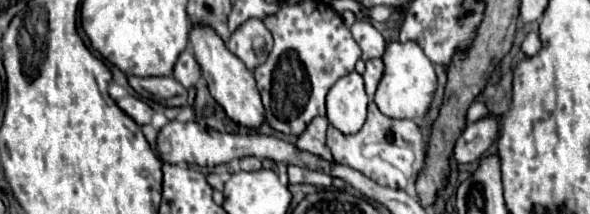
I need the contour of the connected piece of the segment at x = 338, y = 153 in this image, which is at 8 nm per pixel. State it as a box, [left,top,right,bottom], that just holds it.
[328,101,424,189]

